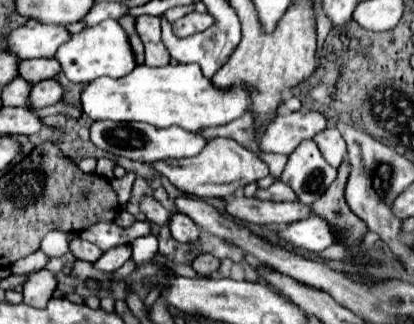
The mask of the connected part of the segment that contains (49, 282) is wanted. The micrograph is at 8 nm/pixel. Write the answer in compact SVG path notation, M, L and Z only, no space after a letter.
M38 270L28 274L28 280L24 284L24 304L44 308L46 302L52 298L52 292L56 288L56 278L48 270Z

